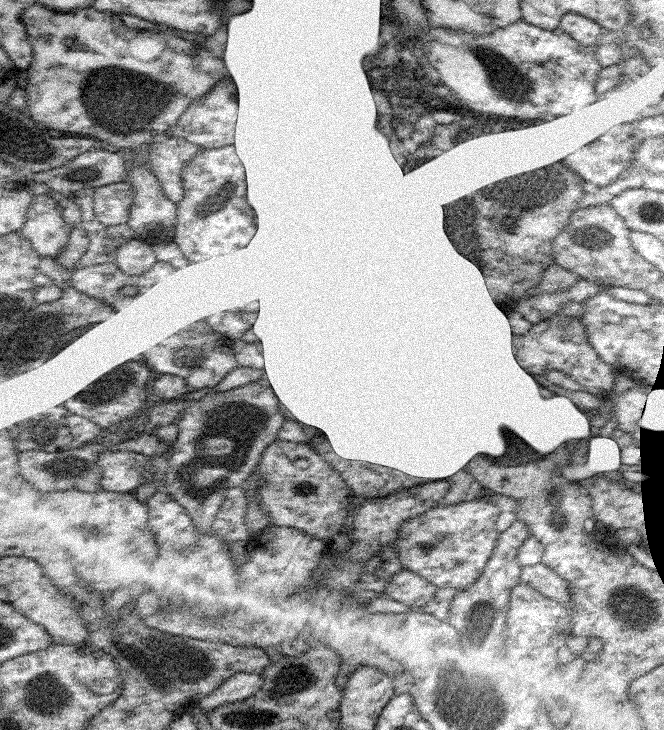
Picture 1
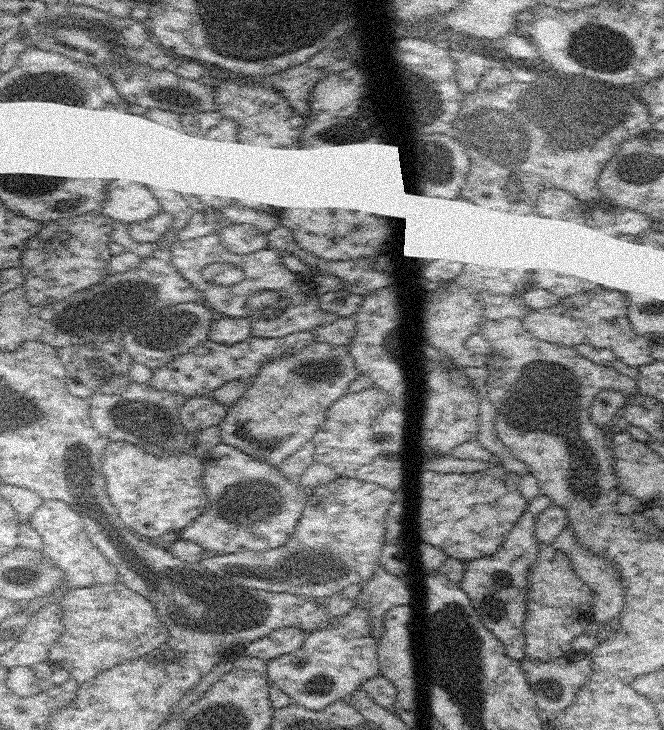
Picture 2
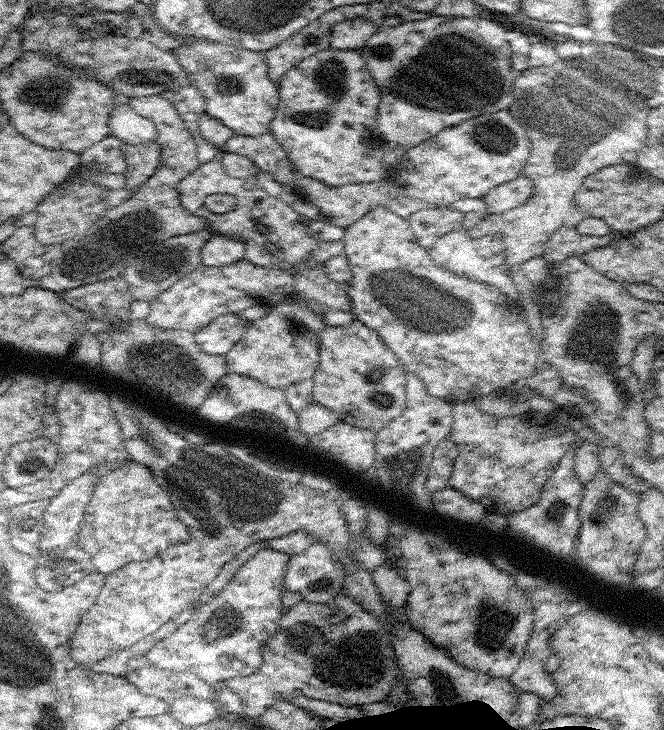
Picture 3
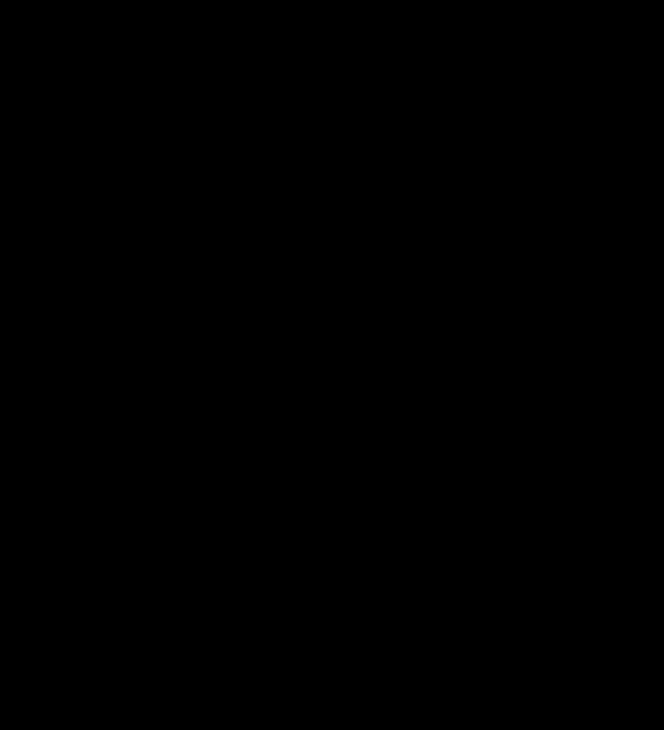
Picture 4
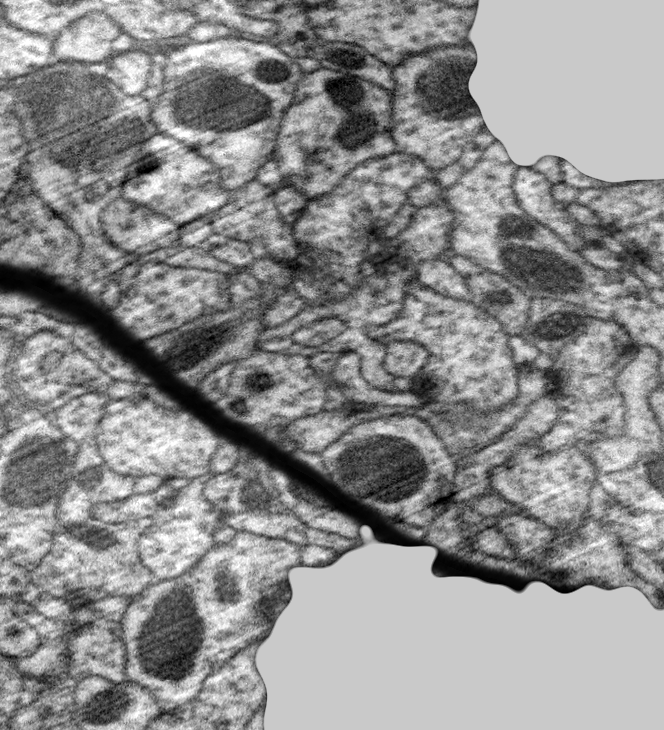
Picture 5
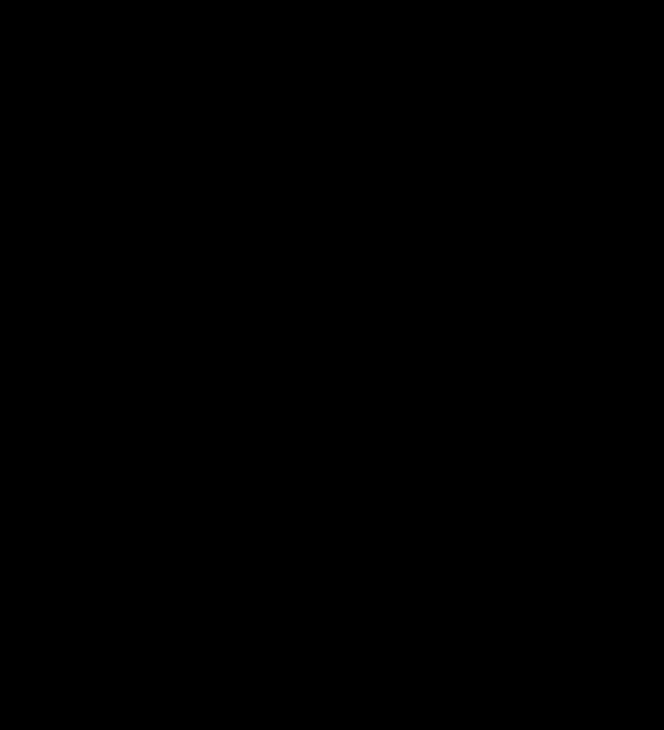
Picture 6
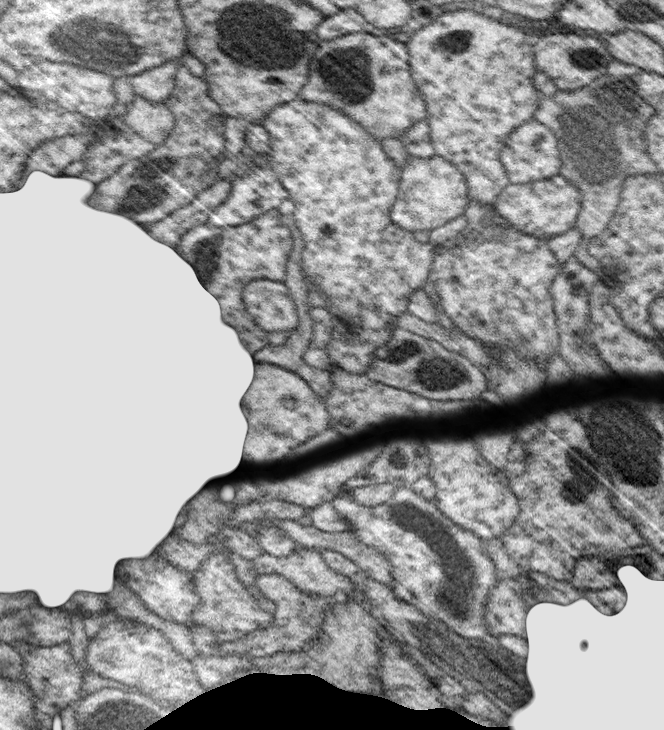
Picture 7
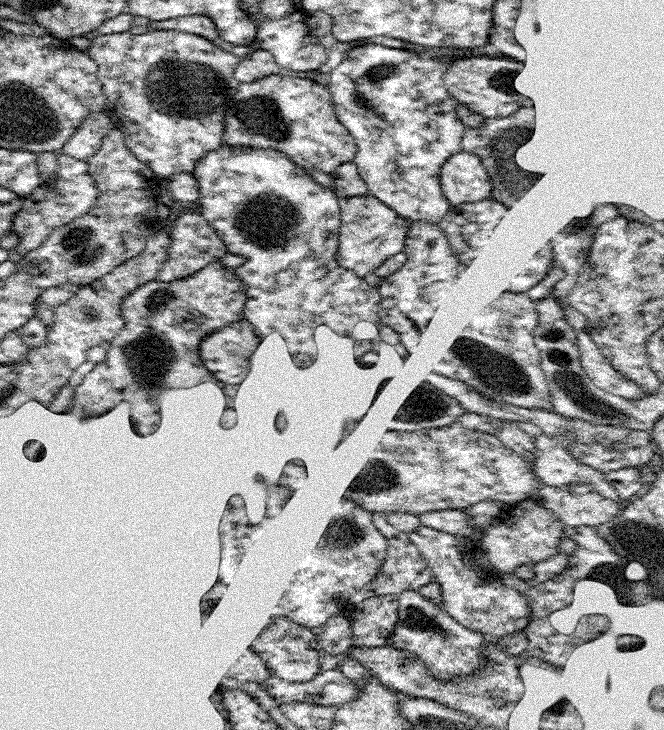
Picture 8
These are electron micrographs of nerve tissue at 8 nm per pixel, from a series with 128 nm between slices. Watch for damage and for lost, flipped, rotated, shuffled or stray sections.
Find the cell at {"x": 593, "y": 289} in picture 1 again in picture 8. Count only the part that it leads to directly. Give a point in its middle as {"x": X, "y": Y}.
{"x": 625, "y": 290}

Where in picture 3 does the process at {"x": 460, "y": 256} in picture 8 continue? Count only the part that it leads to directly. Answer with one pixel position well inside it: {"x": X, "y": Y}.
{"x": 518, "y": 192}

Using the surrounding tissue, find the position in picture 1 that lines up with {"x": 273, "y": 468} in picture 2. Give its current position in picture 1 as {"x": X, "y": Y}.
{"x": 211, "y": 515}

